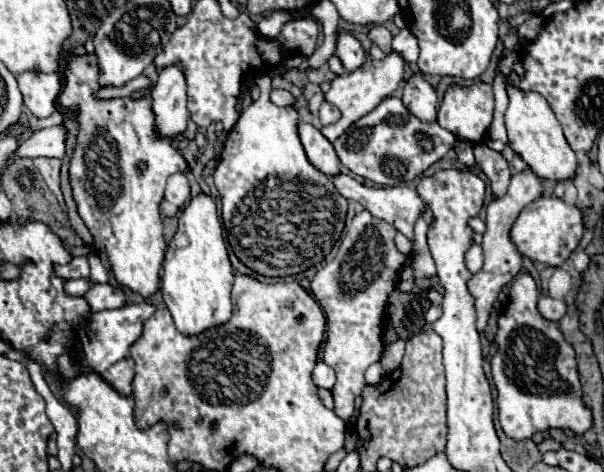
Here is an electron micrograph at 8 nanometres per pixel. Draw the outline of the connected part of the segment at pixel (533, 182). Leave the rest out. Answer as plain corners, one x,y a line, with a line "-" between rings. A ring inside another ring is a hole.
522,171
522,173
514,173
512,183
506,191
506,195
502,199
496,199
488,205
488,219
486,219
486,231
484,231
484,239
482,239
482,251
484,251
484,267
474,273
468,279
468,291
474,297
474,309
476,309
476,329
478,333
484,331
490,311
492,311
492,303
496,301
500,289
504,285
508,285
522,267
522,255
516,251
516,247
510,241
510,227
516,221
516,217
520,215
520,211
532,203
534,199
538,199
542,195
542,181
530,171

